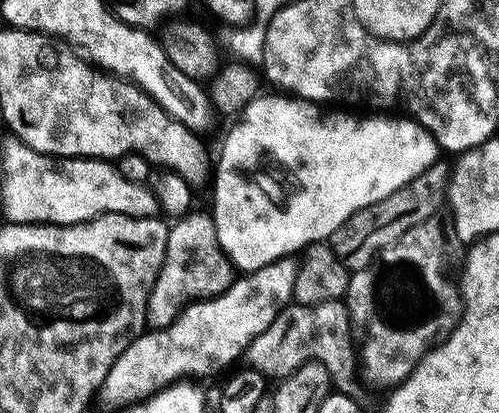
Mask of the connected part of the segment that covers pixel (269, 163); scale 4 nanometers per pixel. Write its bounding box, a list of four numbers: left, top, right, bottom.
[212,92,438,272]

